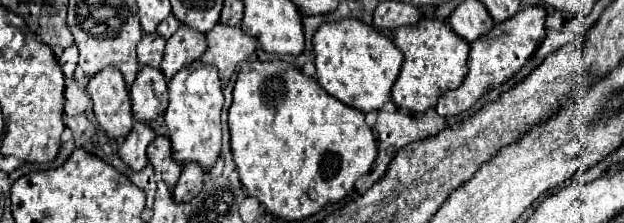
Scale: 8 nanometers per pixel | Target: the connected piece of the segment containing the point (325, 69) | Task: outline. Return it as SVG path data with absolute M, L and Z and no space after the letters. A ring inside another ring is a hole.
M355 18L323 22L313 36L313 50L317 82L333 98L361 112L379 110L385 102L391 100L391 86L399 76L403 54L397 50L393 40L389 40L373 26Z

